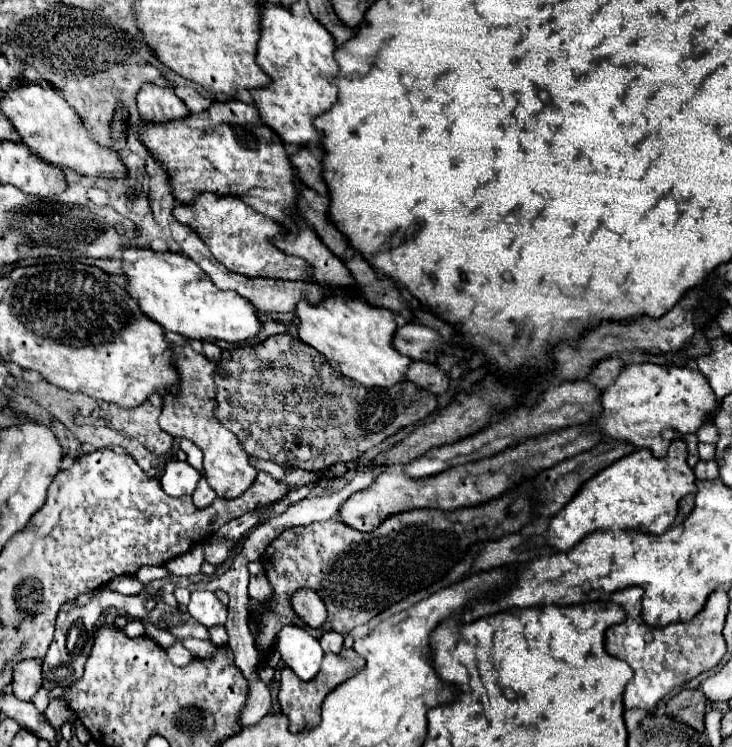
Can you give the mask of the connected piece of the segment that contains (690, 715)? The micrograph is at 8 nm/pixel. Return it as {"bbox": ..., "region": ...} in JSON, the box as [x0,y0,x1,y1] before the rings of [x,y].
{"bbox":[667,688,707,730],"region":[[[699,688],[683,690],[667,702],[667,714],[675,716],[681,722],[687,722],[695,730],[703,730],[705,706],[707,706],[707,698]]]}

